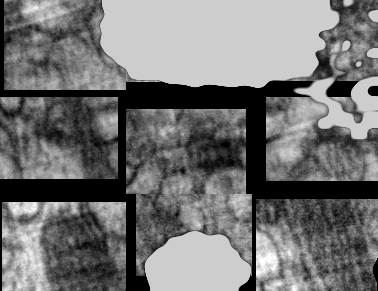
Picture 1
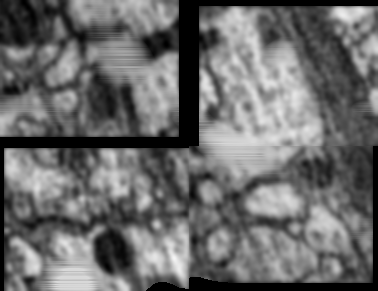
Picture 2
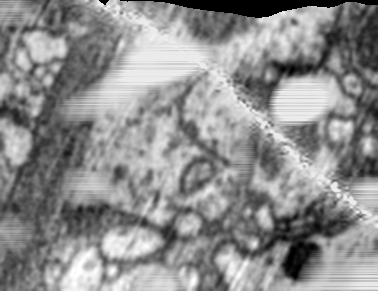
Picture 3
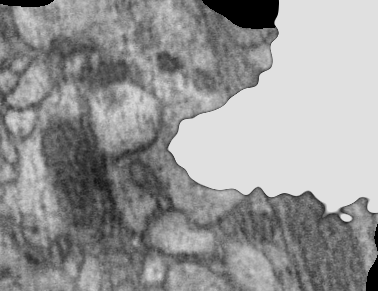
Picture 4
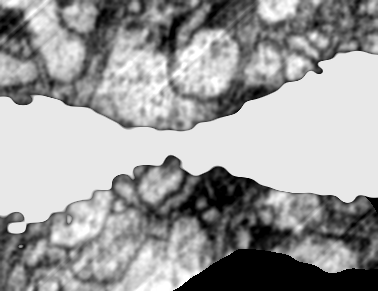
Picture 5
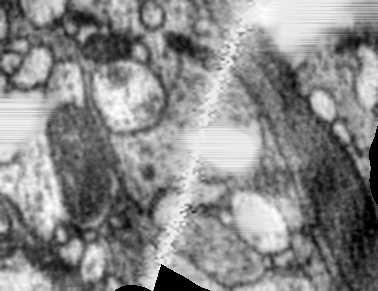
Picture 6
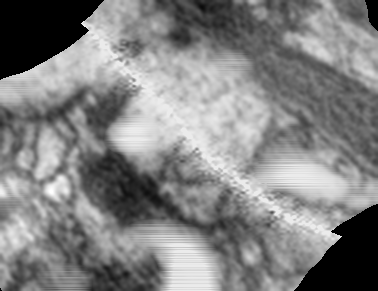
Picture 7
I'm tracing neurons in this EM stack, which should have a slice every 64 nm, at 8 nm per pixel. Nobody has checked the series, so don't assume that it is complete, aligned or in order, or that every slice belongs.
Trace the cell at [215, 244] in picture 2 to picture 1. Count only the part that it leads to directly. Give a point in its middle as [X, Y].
[40, 45]

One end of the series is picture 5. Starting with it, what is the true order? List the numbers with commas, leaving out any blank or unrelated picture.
5, 1, 6, 4, 7, 3, 2

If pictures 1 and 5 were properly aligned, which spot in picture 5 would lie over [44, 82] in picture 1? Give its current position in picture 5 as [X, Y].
[157, 256]

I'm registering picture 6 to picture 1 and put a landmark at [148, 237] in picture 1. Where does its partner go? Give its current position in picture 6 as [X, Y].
[278, 131]

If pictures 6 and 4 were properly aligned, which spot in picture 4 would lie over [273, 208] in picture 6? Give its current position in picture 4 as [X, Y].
[259, 254]

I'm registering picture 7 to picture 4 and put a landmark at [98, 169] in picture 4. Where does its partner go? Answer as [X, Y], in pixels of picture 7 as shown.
[149, 190]

